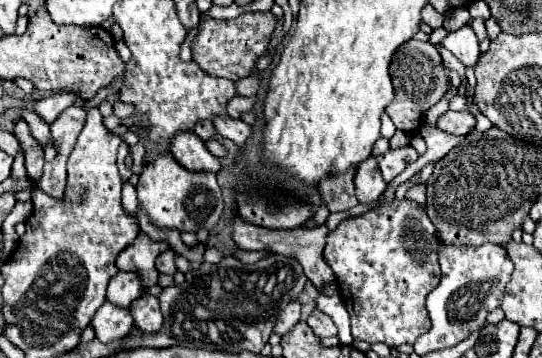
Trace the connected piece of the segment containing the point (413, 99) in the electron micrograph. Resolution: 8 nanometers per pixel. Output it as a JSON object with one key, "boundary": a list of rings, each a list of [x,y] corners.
{"boundary":[[[416,39],[406,41],[394,53],[390,63],[390,77],[394,83],[394,101],[386,107],[386,113],[392,117],[396,129],[406,133],[414,133],[422,123],[422,113],[426,113],[432,105],[436,105],[448,89],[448,73],[442,65],[438,49],[430,43],[422,43]]]}

